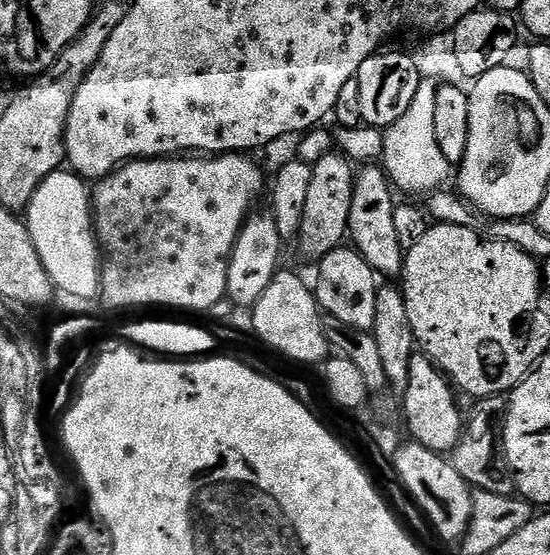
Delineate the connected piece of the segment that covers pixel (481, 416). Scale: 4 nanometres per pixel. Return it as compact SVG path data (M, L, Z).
M488 395L482 399L472 400L473 408L467 411L461 424L461 436L456 445L451 449L451 462L455 473L463 477L463 481L470 488L496 495L514 494L513 477L505 465L502 448L499 446L499 435L489 423L502 418L507 406L505 395Z

